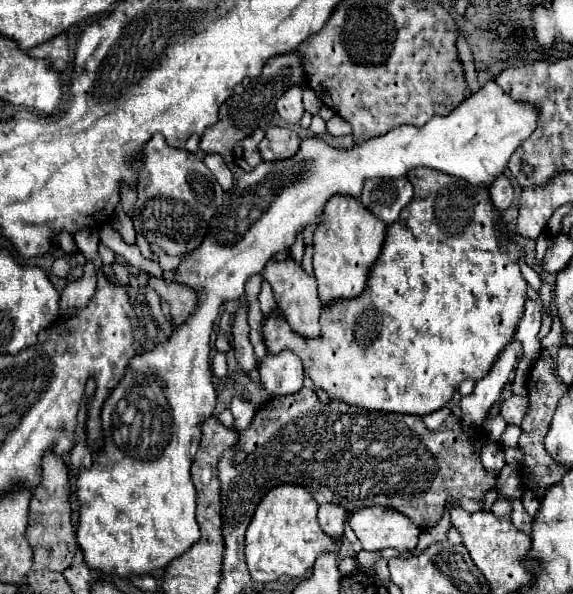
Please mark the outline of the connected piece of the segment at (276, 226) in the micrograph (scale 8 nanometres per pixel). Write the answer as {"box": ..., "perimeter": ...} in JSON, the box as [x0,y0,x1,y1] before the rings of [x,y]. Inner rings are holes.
{"box":[78,80,536,578],"perimeter":[[[488,80],[478,92],[474,92],[470,98],[466,98],[458,108],[454,108],[450,114],[446,116],[432,116],[424,126],[398,126],[394,130],[390,130],[388,134],[382,134],[382,136],[376,136],[376,138],[370,138],[362,144],[354,144],[352,148],[348,150],[342,150],[342,148],[332,148],[330,144],[326,144],[324,140],[320,140],[318,136],[310,136],[310,138],[304,138],[298,152],[292,156],[292,158],[286,158],[286,160],[274,160],[274,162],[262,162],[258,164],[254,170],[250,172],[244,172],[240,166],[236,166],[236,162],[232,160],[228,166],[230,170],[234,172],[234,178],[236,178],[236,186],[232,188],[232,192],[226,196],[224,200],[224,206],[220,206],[220,210],[216,212],[216,216],[212,218],[210,222],[210,230],[206,234],[206,238],[202,240],[202,244],[190,252],[178,266],[178,276],[176,280],[182,282],[182,284],[188,284],[192,286],[196,292],[198,292],[198,310],[194,310],[194,314],[190,316],[190,320],[186,324],[182,324],[180,328],[174,330],[174,334],[164,342],[164,344],[158,344],[154,350],[150,352],[144,352],[140,356],[136,356],[124,378],[120,380],[120,384],[112,390],[112,394],[108,396],[104,408],[102,408],[102,430],[104,430],[104,452],[98,452],[94,456],[94,464],[90,470],[80,470],[80,476],[78,476],[78,500],[80,500],[80,526],[78,526],[78,544],[82,548],[82,554],[84,554],[84,562],[88,568],[92,570],[98,570],[102,574],[108,574],[108,576],[120,576],[120,578],[128,578],[128,576],[142,576],[142,574],[150,574],[154,570],[162,570],[166,568],[174,558],[182,556],[200,536],[200,530],[198,530],[198,524],[196,524],[196,518],[194,518],[194,512],[196,512],[196,490],[194,490],[194,482],[190,478],[190,464],[194,460],[194,454],[198,450],[198,444],[200,444],[200,436],[202,436],[202,424],[208,416],[212,416],[212,410],[216,406],[216,392],[214,392],[214,386],[212,386],[212,372],[210,372],[210,334],[212,334],[212,328],[214,328],[214,322],[220,314],[220,306],[224,300],[236,300],[236,298],[242,298],[244,294],[244,286],[248,282],[248,278],[252,274],[258,274],[262,272],[262,268],[266,266],[266,262],[282,252],[282,250],[288,250],[294,240],[296,240],[296,234],[298,232],[304,232],[308,226],[316,224],[326,202],[336,196],[336,194],[342,194],[342,196],[352,196],[352,198],[360,198],[362,194],[362,188],[364,188],[364,182],[370,180],[370,178],[406,178],[410,170],[414,168],[434,168],[438,172],[444,172],[444,174],[450,174],[450,176],[456,176],[456,178],[462,178],[466,180],[468,184],[474,184],[474,186],[486,186],[490,188],[492,182],[506,170],[506,164],[512,156],[512,152],[520,146],[520,142],[524,142],[532,130],[536,128],[536,110],[528,108],[526,104],[520,104],[520,102],[514,102],[512,98],[508,98],[508,94],[504,94],[504,90],[494,82],[494,80]]]}

